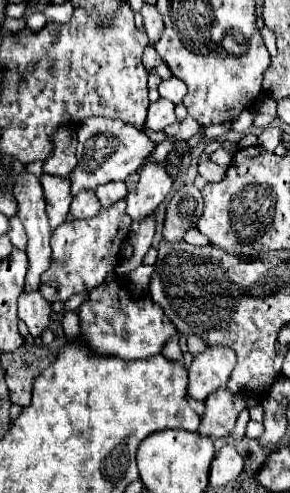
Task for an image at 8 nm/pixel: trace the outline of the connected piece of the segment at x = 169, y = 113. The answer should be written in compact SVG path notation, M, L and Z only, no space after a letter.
M159 98L157 102L151 102L147 112L147 128L165 130L171 124L175 124L175 104L167 98Z

